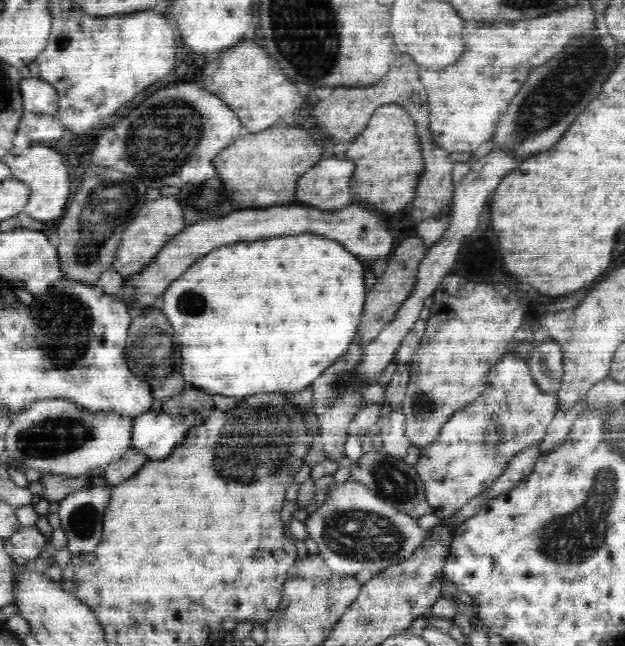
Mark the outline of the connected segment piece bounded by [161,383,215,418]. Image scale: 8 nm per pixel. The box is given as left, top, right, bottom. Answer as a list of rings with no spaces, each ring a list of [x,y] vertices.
[[[192,384],[184,385],[182,392],[162,402],[164,414],[202,413],[204,418],[215,408],[212,395]]]

